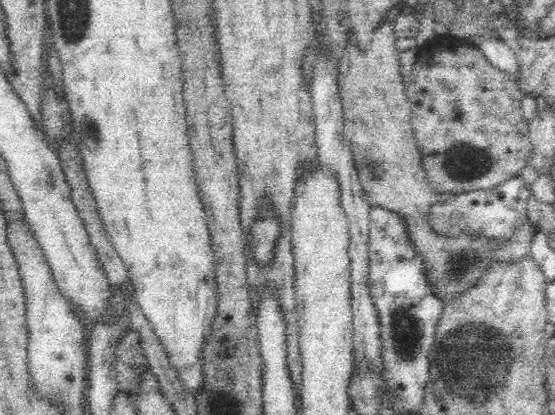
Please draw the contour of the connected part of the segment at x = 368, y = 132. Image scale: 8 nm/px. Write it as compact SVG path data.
M383 22L365 53L350 48L337 61L338 94L343 120L343 137L352 152L358 180L370 207L382 207L397 215L403 224L407 244L413 255L421 258L421 274L425 288L441 303L449 303L475 287L482 277L501 261L500 253L508 249L508 243L521 234L532 243L537 228L529 220L526 207L503 233L487 235L482 225L473 229L448 231L434 225L434 211L454 202L455 194L435 191L429 183L422 164L420 150L416 147L410 122L409 104L403 90L398 67L396 40L391 23Z

